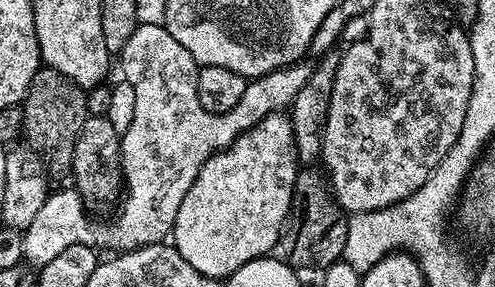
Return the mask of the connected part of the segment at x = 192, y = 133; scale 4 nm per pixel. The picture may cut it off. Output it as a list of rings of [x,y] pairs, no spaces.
[[[163,24],[139,25],[136,31],[132,31],[132,39],[124,43],[120,61],[122,61],[121,76],[128,83],[132,83],[132,92],[136,95],[136,115],[132,115],[132,123],[128,126],[128,131],[120,137],[124,196],[117,206],[118,214],[110,222],[93,221],[86,214],[88,206],[77,189],[55,188],[47,196],[44,207],[40,207],[36,219],[32,219],[32,223],[28,223],[28,227],[22,233],[22,255],[27,262],[31,261],[29,262],[31,266],[41,267],[52,263],[56,255],[68,251],[68,247],[73,245],[93,245],[98,251],[103,251],[102,249],[129,251],[145,245],[165,242],[174,232],[176,211],[180,211],[180,203],[184,203],[184,195],[188,195],[188,187],[192,187],[196,175],[200,175],[200,167],[204,167],[204,163],[212,155],[228,148],[241,133],[256,127],[260,119],[264,119],[270,113],[289,110],[296,95],[304,87],[304,83],[308,83],[312,70],[309,64],[306,66],[306,63],[295,63],[273,70],[263,77],[253,78],[247,84],[240,103],[236,103],[232,111],[213,113],[204,111],[204,107],[200,107],[200,95],[196,95],[199,64],[194,61],[188,50],[185,50],[180,43],[176,43],[176,39],[172,39],[172,35]]]

